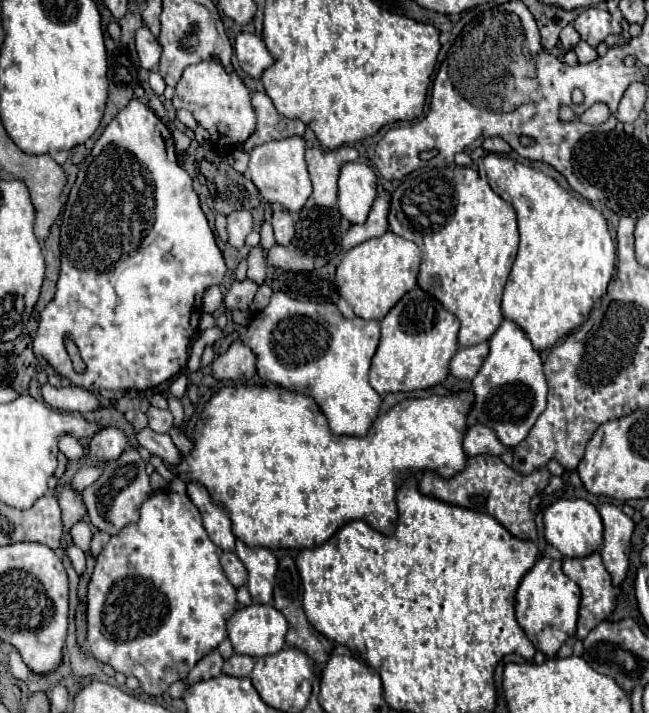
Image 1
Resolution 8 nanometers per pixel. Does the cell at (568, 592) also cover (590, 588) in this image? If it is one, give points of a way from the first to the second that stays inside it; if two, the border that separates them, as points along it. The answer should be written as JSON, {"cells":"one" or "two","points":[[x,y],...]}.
{"cells":"two","points":[[562,560],[563,573],[567,575],[567,577],[571,579],[571,581],[574,581],[581,590],[579,618],[575,636]]}

